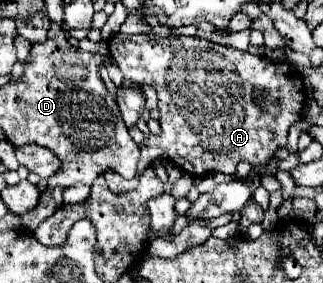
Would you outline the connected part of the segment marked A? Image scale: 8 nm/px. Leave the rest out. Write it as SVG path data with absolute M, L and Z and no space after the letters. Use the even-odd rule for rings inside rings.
M153 34L123 40L117 36L109 42L109 52L125 74L123 86L149 84L157 90L161 104L161 134L147 136L145 144L141 144L136 177L125 180L115 172L105 174L109 190L117 194L136 187L145 168L157 158L181 166L191 176L209 172L235 174L241 160L267 164L277 150L287 146L289 128L301 120L307 100L303 78L293 64L273 64L267 58L209 40L185 36L155 38ZM253 86L265 88L265 110L253 104Z

